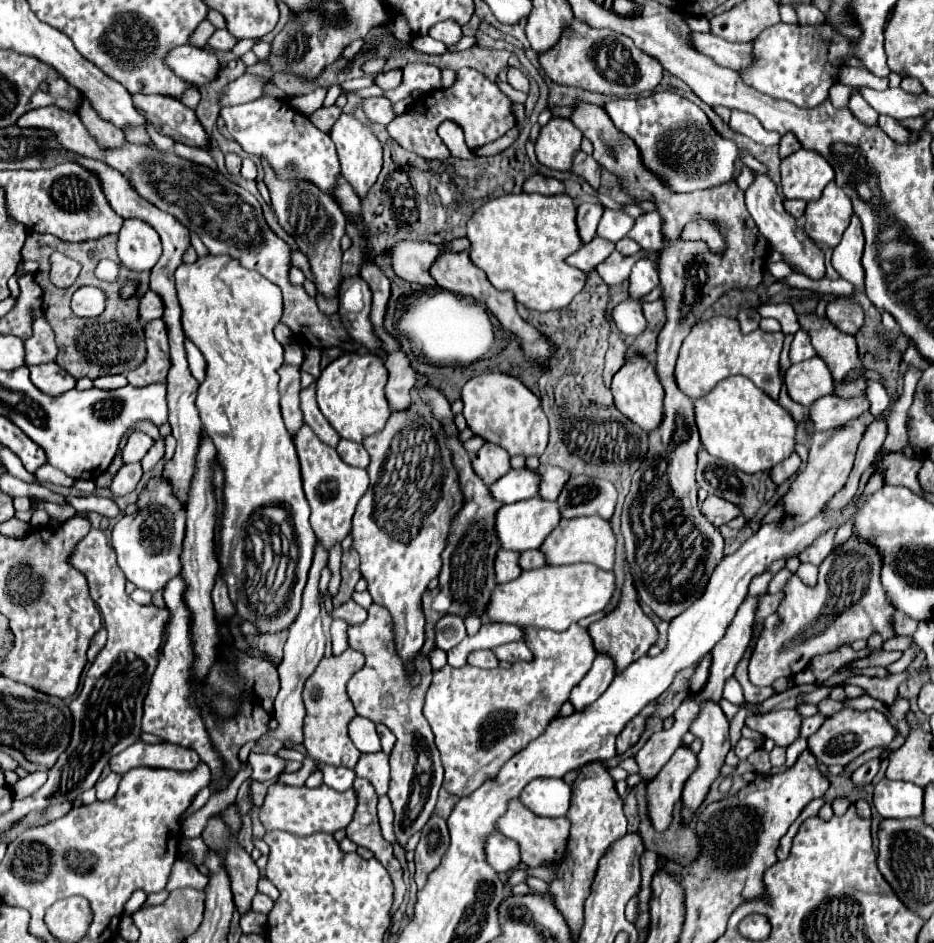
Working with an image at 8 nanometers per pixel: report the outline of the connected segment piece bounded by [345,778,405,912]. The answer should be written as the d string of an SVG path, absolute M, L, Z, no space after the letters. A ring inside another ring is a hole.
M355 778L353 782L353 790L357 794L357 808L353 814L353 820L349 824L347 830L347 838L353 840L357 846L369 848L375 858L389 870L391 878L393 878L393 886L395 886L395 900L391 906L391 912L397 910L397 906L403 900L405 894L405 884L403 884L403 872L399 862L393 856L393 848L391 844L381 836L381 828L375 816L375 802L377 802L377 794L373 790L373 786L367 780Z

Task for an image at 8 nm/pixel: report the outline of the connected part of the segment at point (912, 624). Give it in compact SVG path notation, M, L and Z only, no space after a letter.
M895 611L891 620L895 635L898 636L912 636L916 629L917 624L915 620L905 616L902 612Z

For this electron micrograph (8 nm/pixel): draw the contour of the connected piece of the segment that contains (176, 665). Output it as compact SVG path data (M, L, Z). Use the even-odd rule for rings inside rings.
M179 576L173 578L163 590L163 598L165 598L165 604L171 612L171 620L165 628L165 640L161 644L159 666L157 666L153 678L151 678L149 692L147 692L145 702L143 702L141 730L149 732L153 736L159 736L165 742L177 742L179 746L195 750L201 756L201 760L205 764L209 764L211 774L219 776L221 768L223 768L221 758L217 756L217 752L213 752L213 746L209 744L209 738L207 738L205 726L201 724L199 712L193 708L193 704L187 702L189 682L191 682L189 666L191 666L191 660L193 660L193 640L191 640L191 634L189 634L189 612L183 604L183 590L185 590L185 584Z

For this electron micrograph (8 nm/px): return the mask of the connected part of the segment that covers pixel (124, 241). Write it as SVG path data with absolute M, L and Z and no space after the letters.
M125 220L119 232L117 254L119 262L135 272L151 270L161 258L159 234L141 220Z

